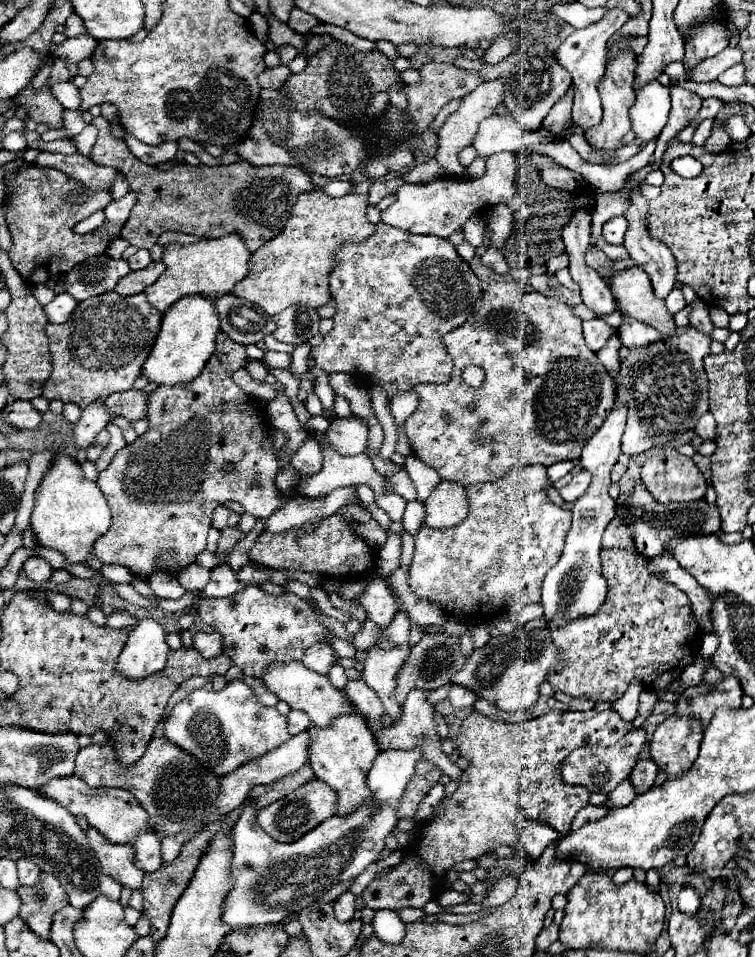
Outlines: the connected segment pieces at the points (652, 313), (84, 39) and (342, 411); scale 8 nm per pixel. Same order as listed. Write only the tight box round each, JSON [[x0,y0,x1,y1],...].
[[610,269,676,337],[48,33,96,76],[333,395,352,418]]

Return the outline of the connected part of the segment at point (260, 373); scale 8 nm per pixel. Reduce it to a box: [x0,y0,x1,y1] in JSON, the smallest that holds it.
[246,359,268,381]

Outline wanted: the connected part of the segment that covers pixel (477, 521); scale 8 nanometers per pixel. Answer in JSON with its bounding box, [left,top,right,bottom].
[410,465,572,619]

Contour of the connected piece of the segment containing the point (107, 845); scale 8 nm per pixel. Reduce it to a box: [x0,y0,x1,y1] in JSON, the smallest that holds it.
[88,829,144,889]

